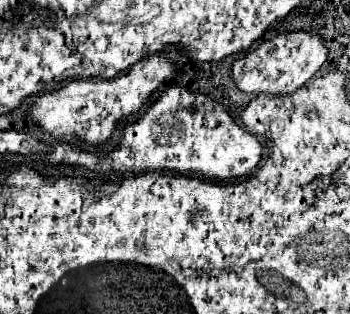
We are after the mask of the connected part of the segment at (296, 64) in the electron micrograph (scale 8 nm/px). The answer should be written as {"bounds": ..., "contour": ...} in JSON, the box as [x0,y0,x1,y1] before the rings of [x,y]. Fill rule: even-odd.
{"bounds":[233,30,329,94],"contour":[[[293,30],[261,42],[255,50],[239,54],[233,62],[233,80],[239,90],[249,94],[291,94],[319,72],[319,68],[327,62],[327,56],[329,48],[321,34]]]}

